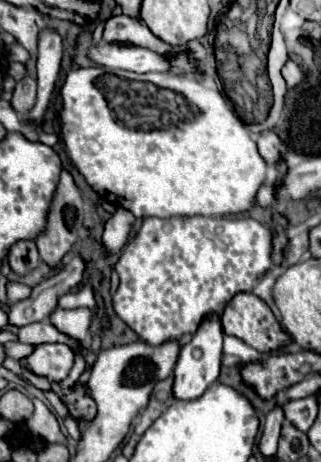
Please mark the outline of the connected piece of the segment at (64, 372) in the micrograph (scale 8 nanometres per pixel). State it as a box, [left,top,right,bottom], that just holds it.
[19,344,75,384]

